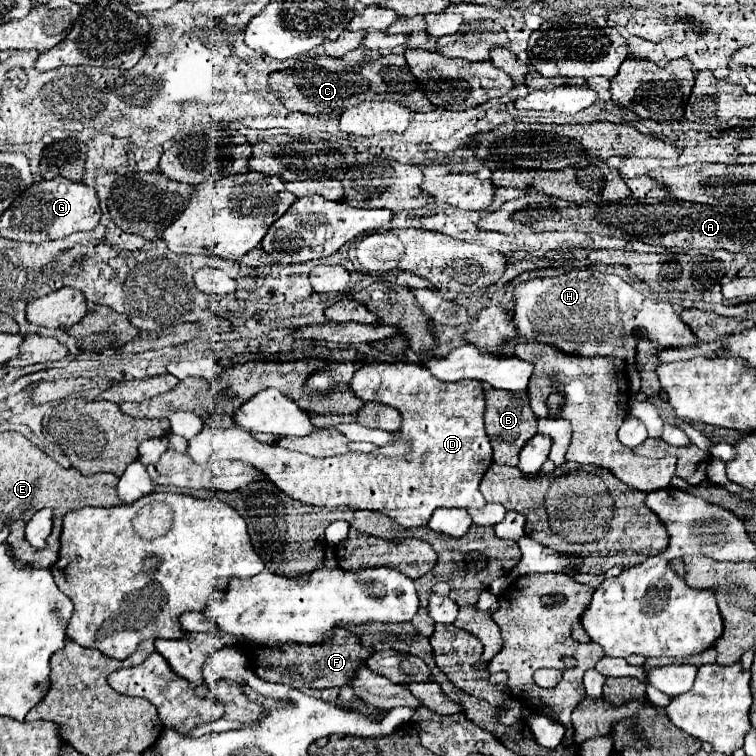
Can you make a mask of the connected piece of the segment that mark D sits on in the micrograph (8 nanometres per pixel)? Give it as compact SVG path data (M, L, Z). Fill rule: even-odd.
M369 362L361 366L351 382L353 392L363 402L381 402L397 408L403 416L401 426L401 442L393 446L381 446L371 454L363 452L347 452L343 456L329 456L329 458L315 458L301 452L291 452L281 448L279 444L267 444L255 440L247 430L239 426L227 430L213 430L203 428L197 438L189 442L187 454L203 464L209 460L239 460L245 464L255 466L261 470L277 488L281 488L287 496L319 506L319 508L335 508L347 506L357 510L381 510L389 518L393 518L403 528L415 528L429 522L429 516L435 508L483 508L487 502L479 492L479 482L487 468L493 464L491 458L491 444L483 428L483 386L477 380L461 380L461 382L441 382L427 374L421 364L407 364L407 362Z

